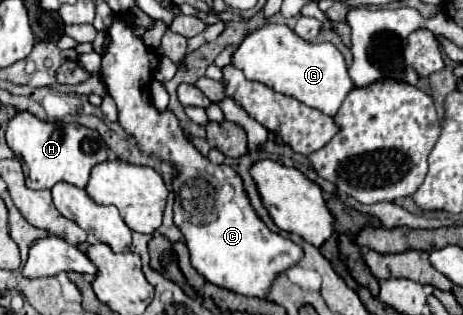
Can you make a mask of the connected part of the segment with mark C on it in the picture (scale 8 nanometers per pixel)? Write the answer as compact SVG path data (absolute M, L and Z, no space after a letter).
M115 17L113 25L109 27L109 37L111 45L103 55L103 69L101 69L101 79L105 81L109 95L113 97L117 109L119 109L119 125L125 129L125 133L133 135L137 141L139 151L149 153L161 161L173 163L177 175L173 177L173 193L175 193L175 225L181 229L185 235L185 243L191 253L191 263L193 267L213 285L229 289L233 293L241 293L247 297L259 297L265 299L273 281L293 265L297 265L303 257L303 249L295 245L291 239L281 237L279 233L273 233L261 217L255 213L251 207L251 201L245 193L243 179L229 167L229 165L215 165L207 157L203 157L189 139L185 139L183 129L177 121L177 117L171 111L159 113L155 105L151 103L149 87L145 83L151 83L153 79L153 67L159 65L159 59L151 49L145 47L141 39L133 35L133 29L123 17Z

